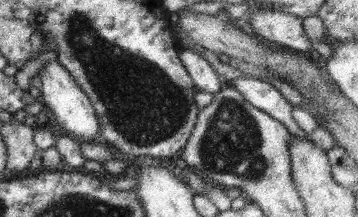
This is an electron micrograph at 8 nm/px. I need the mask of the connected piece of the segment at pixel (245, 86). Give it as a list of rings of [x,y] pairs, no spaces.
[[[238,77],[227,83],[235,87],[249,104],[284,124],[293,136],[310,139],[292,117],[293,105],[271,83],[251,77]]]

